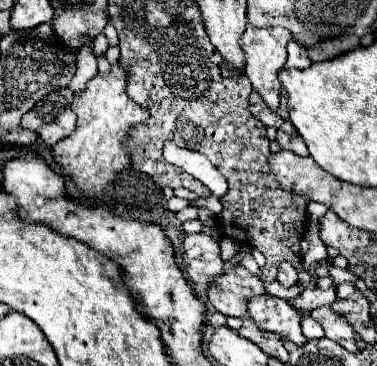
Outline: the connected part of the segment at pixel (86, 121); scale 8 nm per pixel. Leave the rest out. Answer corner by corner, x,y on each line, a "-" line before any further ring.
118,64
112,66
108,74
96,74
88,84
86,90
74,94
72,110
76,114
76,130
60,140
52,148
54,162
62,168
62,174
76,182
76,188
84,198
100,198
104,188
116,178
118,172
130,166
130,156
124,146
124,138
128,128
144,122
148,118
142,106
134,104
126,94
126,70

